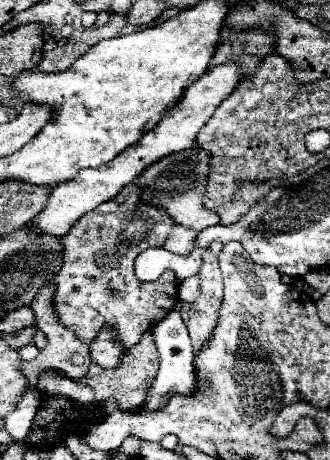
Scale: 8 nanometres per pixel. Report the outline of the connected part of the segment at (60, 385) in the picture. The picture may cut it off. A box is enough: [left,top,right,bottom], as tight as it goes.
[37,368,95,404]

